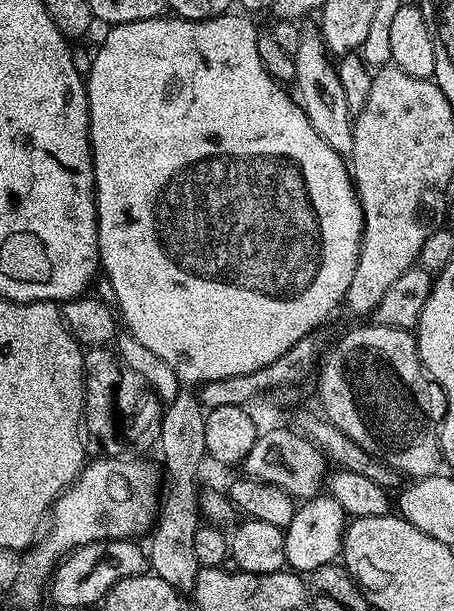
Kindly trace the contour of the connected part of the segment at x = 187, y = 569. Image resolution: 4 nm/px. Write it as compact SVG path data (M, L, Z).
M184 391L173 401L167 402L164 419L160 422L158 450L166 474L166 488L150 533L152 546L147 546L146 561L151 572L166 579L166 583L170 583L170 587L177 589L181 595L191 594L195 590L202 568L194 556L194 531L198 531L202 524L202 497L199 492L196 494L196 476L200 473L200 460L206 457L205 416L199 400Z

